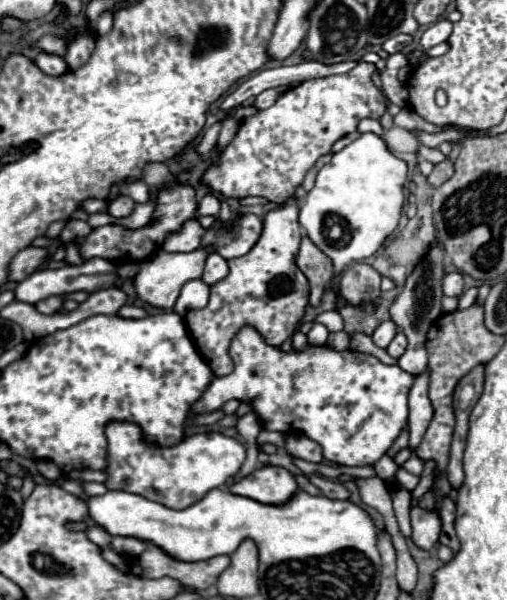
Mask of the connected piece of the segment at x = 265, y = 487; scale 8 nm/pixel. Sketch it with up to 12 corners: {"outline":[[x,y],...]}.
{"outline":[[259,466],[229,482],[229,492],[263,504],[299,490],[279,466]]}

